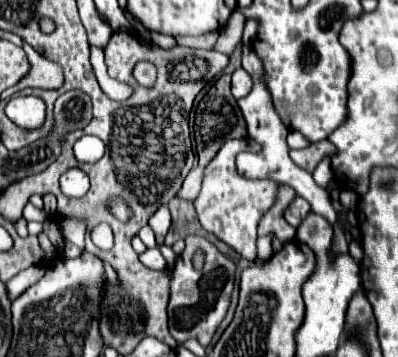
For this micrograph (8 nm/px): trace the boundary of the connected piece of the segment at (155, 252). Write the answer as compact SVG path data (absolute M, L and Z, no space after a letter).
M153 247L153 249L147 249L145 253L141 253L139 255L139 261L145 265L145 267L149 267L149 269L165 269L165 259L163 259L163 255L161 255L161 251L157 249L157 247Z

